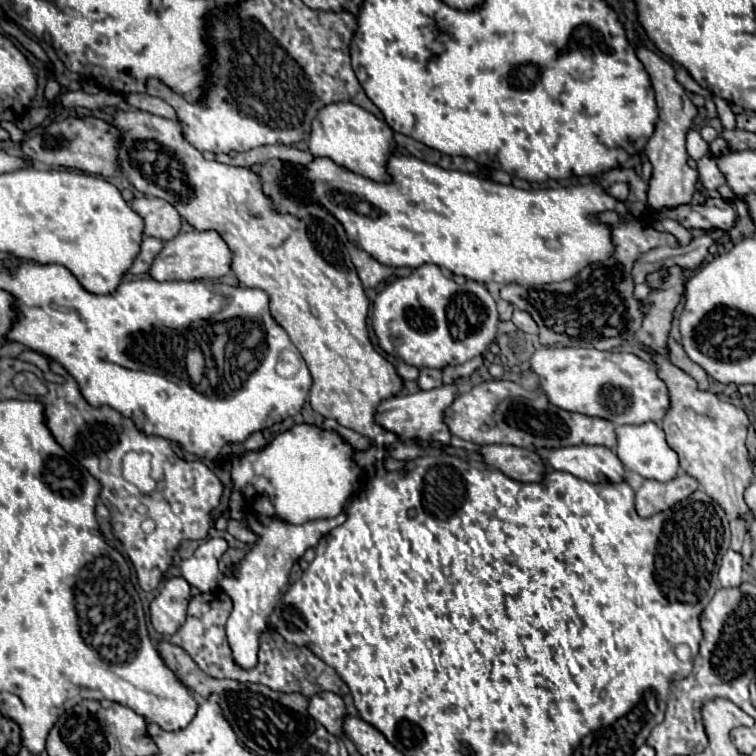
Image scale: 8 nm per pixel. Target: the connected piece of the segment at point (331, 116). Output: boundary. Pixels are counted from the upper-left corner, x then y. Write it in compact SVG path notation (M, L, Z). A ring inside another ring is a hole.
M332 102L330 106L324 106L318 110L310 138L308 148L312 156L326 156L334 160L338 166L344 166L364 178L386 182L386 160L392 150L392 130L390 126L376 118L372 112L352 104L352 102Z

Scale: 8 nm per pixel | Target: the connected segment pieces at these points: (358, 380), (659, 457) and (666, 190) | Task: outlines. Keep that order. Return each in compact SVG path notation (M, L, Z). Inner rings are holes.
M116 110L112 126L118 130L118 166L128 182L144 196L168 200L192 228L200 232L214 230L222 234L234 254L230 268L236 274L238 282L248 288L260 288L270 296L272 318L288 332L290 340L300 350L310 368L314 380L310 390L310 406L324 418L334 418L342 426L352 428L354 432L370 438L380 446L396 442L394 434L388 434L374 424L374 410L384 398L390 398L402 390L402 380L398 378L394 366L374 350L368 338L368 298L364 294L360 278L356 276L356 268L350 260L342 230L336 228L336 222L330 224L334 226L334 232L330 232L330 236L320 226L320 252L318 240L312 240L308 220L296 220L292 216L274 212L270 200L262 194L258 176L254 172L250 172L248 168L236 168L220 164L216 160L206 160L194 146L190 146L182 138L178 122L142 110Z
M646 422L646 424L640 424L640 426L616 426L616 436L618 436L618 452L616 454L626 468L638 472L644 478L652 478L652 480L658 480L658 482L668 482L676 476L678 456L666 444L664 430L658 424Z
M646 48L638 50L638 58L644 64L646 72L650 74L650 80L656 92L656 102L658 102L658 124L644 150L648 160L652 162L652 178L648 180L648 206L656 210L678 208L682 204L692 202L692 194L698 182L698 172L686 164L688 160L686 132L698 110L690 102L684 88L674 80L674 68L670 66L670 62L666 62L664 58L660 58L658 54Z

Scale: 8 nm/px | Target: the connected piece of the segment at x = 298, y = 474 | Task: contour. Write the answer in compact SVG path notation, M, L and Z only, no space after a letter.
M306 424L294 426L292 430L274 436L274 440L260 452L246 452L242 458L232 456L228 466L232 470L234 488L240 490L252 506L256 506L254 512L280 516L292 524L302 524L318 518L334 518L342 512L346 500L350 500L360 490L360 470L352 460L352 448L342 442L336 432L324 432L316 426Z

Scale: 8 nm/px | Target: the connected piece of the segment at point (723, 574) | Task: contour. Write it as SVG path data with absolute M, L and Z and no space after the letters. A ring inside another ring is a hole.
M728 550L722 558L722 566L720 566L720 582L724 588L734 588L742 584L742 556L734 550Z

